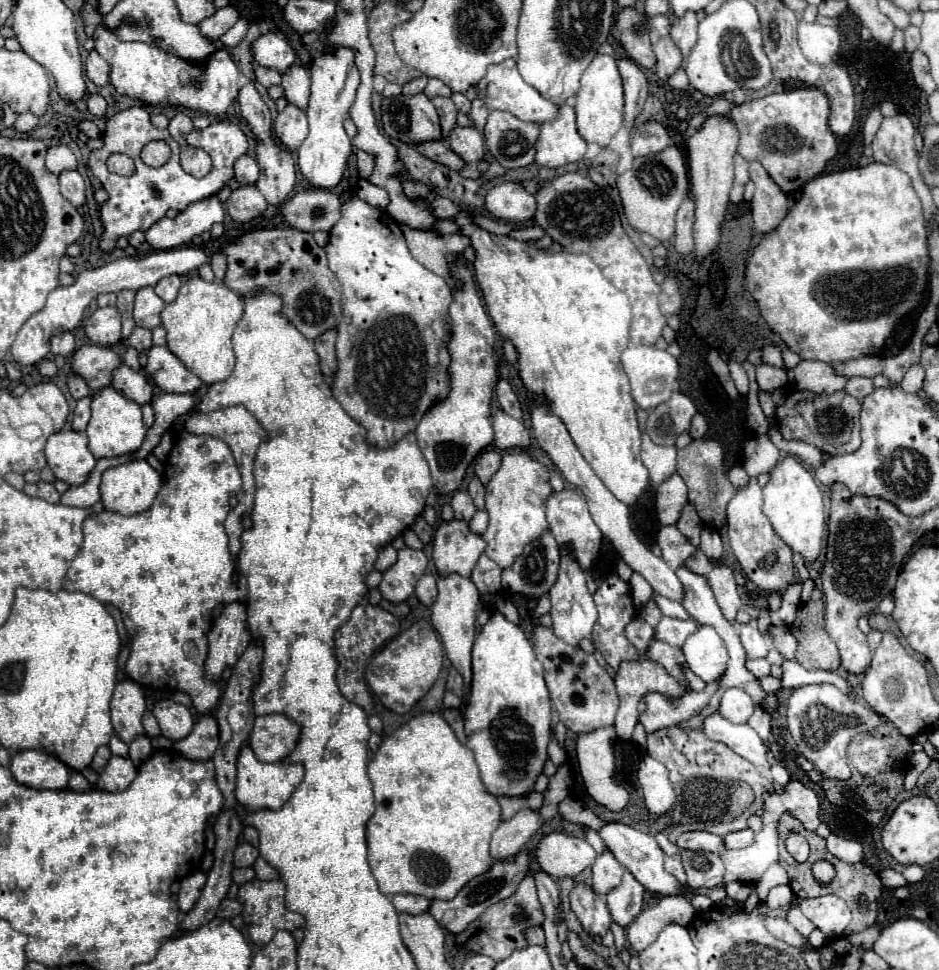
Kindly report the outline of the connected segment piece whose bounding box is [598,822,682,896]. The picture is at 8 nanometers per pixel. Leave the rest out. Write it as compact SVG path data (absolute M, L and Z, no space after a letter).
M606 822L600 830L598 830L598 836L602 838L602 842L606 844L606 848L614 854L614 858L626 866L632 876L646 886L648 892L658 892L660 896L678 896L682 894L682 884L664 870L664 852L660 850L660 846L656 844L654 836L646 834L646 832L640 832L640 830L634 830L626 824L620 824L620 822Z

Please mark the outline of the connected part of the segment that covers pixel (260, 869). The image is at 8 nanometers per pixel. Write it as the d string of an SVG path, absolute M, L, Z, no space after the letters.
M258 858L256 860L254 870L256 870L256 878L258 880L276 880L278 878L278 870L272 868L264 858Z

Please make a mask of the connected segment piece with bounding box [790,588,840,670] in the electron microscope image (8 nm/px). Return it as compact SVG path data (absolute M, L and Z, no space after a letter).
M814 588L808 604L800 604L790 632L800 644L796 660L806 670L838 670L840 654L834 640L824 630L824 598L818 588Z

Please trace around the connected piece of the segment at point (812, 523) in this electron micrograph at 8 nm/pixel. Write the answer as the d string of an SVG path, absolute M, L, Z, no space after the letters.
M786 456L772 468L770 476L772 480L764 486L762 512L768 516L774 532L792 548L792 552L800 554L806 564L816 562L826 530L826 510L822 490L818 488L814 474L806 466L802 466L794 456Z

